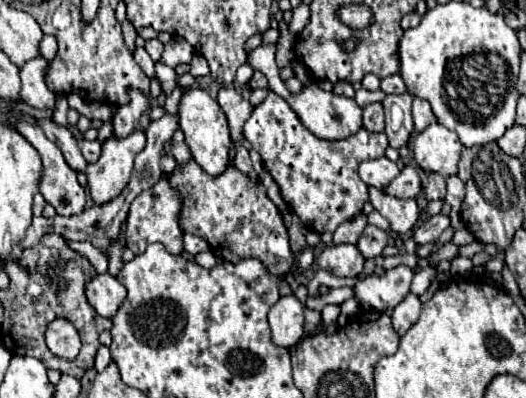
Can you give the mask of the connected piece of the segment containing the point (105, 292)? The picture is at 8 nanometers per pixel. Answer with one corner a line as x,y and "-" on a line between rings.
97,274
85,288
89,304
95,308
97,314
105,318
113,318
119,306
125,302
127,290
117,282
117,278
109,274

